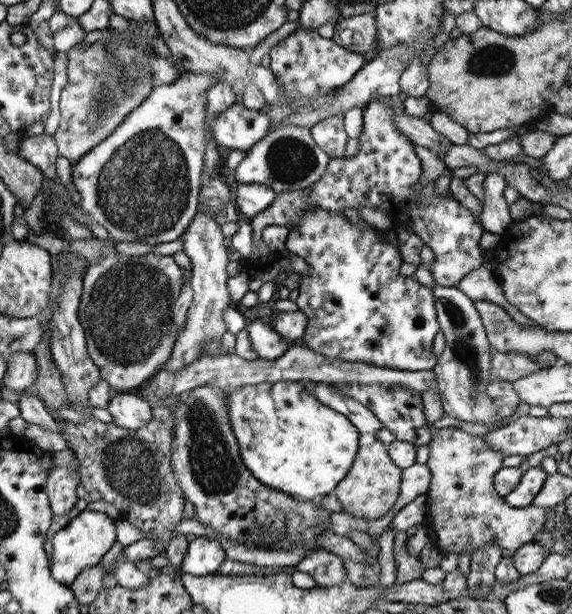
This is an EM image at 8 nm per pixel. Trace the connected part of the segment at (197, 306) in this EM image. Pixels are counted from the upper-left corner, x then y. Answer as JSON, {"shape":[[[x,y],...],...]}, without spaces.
{"shape":[[[195,213],[191,222],[180,236],[183,238],[182,251],[188,256],[191,264],[189,287],[192,288],[192,300],[185,314],[183,332],[176,336],[168,359],[163,363],[165,371],[175,371],[183,368],[201,356],[201,349],[205,343],[221,338],[226,331],[223,322],[223,309],[231,304],[226,288],[227,274],[227,238],[223,237],[219,223],[213,221],[209,213]]]}

